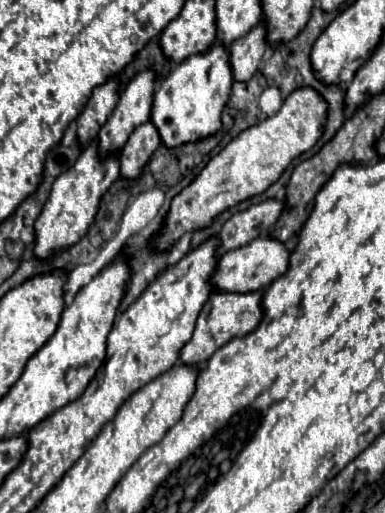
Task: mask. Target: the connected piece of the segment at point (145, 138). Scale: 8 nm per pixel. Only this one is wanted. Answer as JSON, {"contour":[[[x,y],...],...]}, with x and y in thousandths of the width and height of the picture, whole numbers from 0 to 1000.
{"contour":[[[384,234],[364,242],[322,281],[312,296],[312,339],[322,347],[358,347],[405,285],[416,285],[416,261],[400,238]]]}

